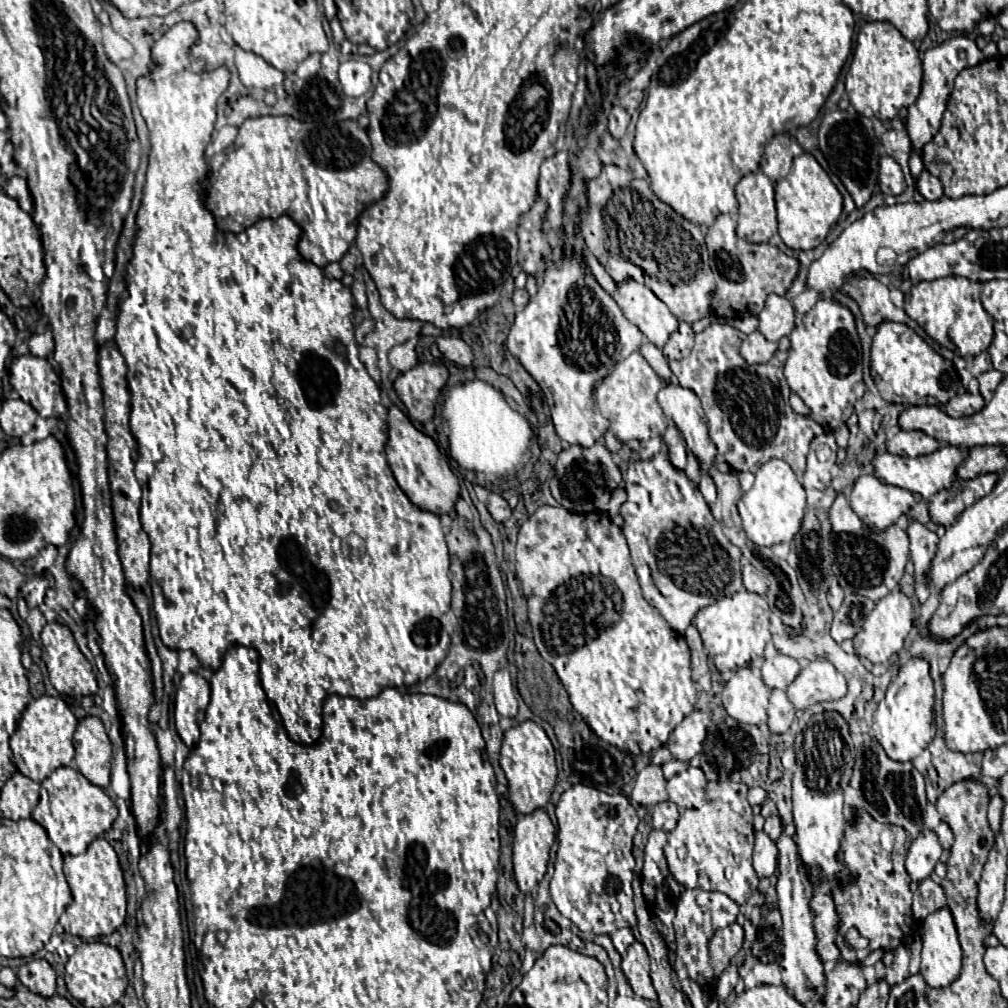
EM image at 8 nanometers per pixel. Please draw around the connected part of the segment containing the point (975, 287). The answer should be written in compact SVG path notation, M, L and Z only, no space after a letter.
M947 276L931 282L917 282L905 300L905 312L941 346L957 352L959 356L977 356L993 340L993 318L981 303L982 285L978 282Z

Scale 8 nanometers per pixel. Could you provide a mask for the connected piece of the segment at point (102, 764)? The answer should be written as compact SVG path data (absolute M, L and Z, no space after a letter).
M85 716L73 736L77 770L95 786L107 788L111 776L111 742L103 722L95 716Z

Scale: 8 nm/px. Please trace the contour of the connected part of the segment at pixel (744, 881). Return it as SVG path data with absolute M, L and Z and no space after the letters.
M717 780L709 782L707 788L705 786L705 802L697 808L679 812L679 808L673 802L661 802L653 808L653 828L663 830L667 834L665 858L673 878L681 886L723 892L737 904L745 904L751 892L757 888L759 876L751 866L753 854L751 808L745 808L749 806L745 796L747 796L745 784Z

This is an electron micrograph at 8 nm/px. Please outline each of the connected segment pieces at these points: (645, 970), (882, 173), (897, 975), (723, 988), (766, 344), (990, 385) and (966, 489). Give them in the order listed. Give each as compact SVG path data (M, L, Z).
M635 942L627 948L623 962L621 962L621 970L627 976L627 982L637 996L657 1000L657 994L649 978L649 956L641 942Z
M881 156L881 162L879 162L879 186L881 186L883 194L891 194L891 196L903 194L905 188L907 188L903 172L901 172L899 164L891 156Z
M899 946L891 952L891 958L887 960L887 984L895 986L901 984L909 976L909 952L907 946Z
M727 966L725 972L717 978L717 984L715 984L715 996L717 996L719 1002L725 1002L727 1000L727 996L733 992L737 980L739 980L737 968L735 966Z
M759 330L749 334L741 344L741 356L749 364L765 364L773 358L775 352L777 352L777 344L765 340L765 336Z
M989 370L989 372L985 372L985 374L981 374L977 380L979 380L979 388L981 388L981 396L989 402L989 398L993 396L993 392L995 392L995 388L997 388L997 384L1001 382L1001 378L1003 378L1003 374L1001 372L997 372L997 370Z
M983 474L973 480L957 480L949 490L937 492L929 502L929 516L937 526L949 528L965 508L993 490L997 474Z

